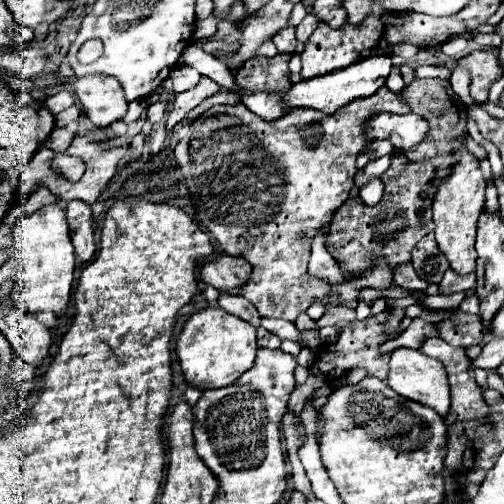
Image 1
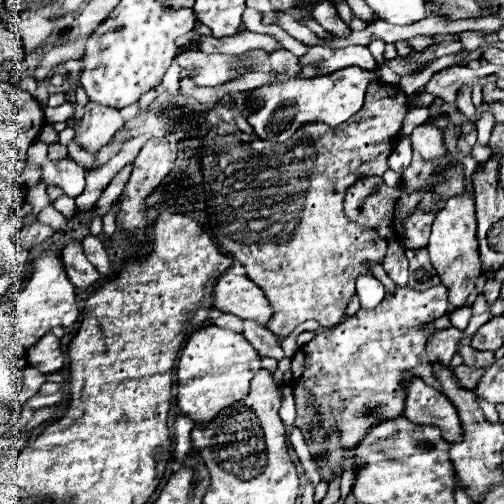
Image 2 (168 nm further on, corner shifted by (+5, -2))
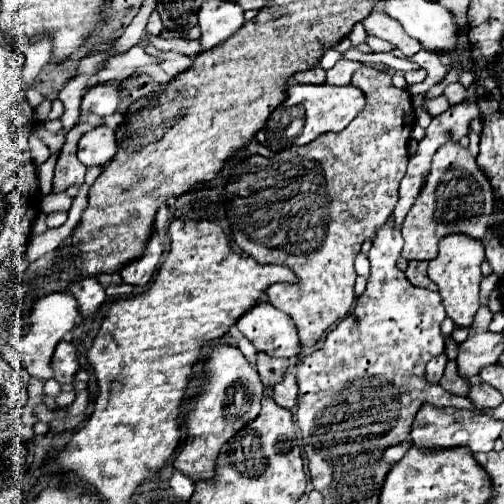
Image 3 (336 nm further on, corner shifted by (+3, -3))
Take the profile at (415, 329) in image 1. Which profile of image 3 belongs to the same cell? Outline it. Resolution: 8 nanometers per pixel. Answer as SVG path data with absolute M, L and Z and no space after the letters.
M440 354L440 356L436 356L436 358L426 366L426 378L428 378L430 384L436 384L436 382L442 378L442 372L444 372L446 362L448 362L446 354Z

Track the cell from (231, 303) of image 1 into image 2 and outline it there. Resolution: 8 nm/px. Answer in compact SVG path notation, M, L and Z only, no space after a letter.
M244 319L242 323L244 323L244 337L250 339L252 347L260 355L274 357L274 359L282 359L284 357L282 349L276 343L276 335L272 335L264 325L260 325L256 321L250 321L250 319Z

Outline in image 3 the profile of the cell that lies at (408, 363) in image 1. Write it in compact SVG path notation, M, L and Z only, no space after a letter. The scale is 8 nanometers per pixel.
M426 404L414 418L410 438L414 440L416 448L426 450L426 452L446 450L446 448L456 448L456 446L468 446L472 452L490 452L494 448L494 442L500 438L500 432L502 432L502 420L496 420L492 416L474 414L465 409L434 407Z

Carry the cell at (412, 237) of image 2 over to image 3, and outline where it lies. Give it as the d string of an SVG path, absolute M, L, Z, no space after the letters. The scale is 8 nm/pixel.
M458 142L444 144L434 154L422 196L418 196L412 212L408 212L404 220L402 236L406 244L402 256L406 260L434 260L438 256L438 242L448 234L466 234L470 238L484 240L492 226L492 210L494 190L488 176L478 168L476 158Z

